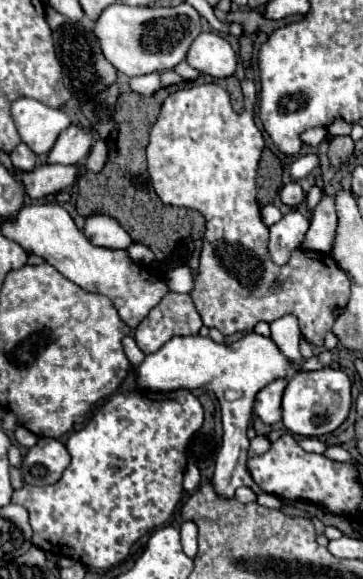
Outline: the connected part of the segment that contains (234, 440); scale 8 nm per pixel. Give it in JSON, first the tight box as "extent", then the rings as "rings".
{"extent":[136,331,290,509],"rings":[[[254,331],[246,333],[234,343],[214,343],[210,337],[172,337],[158,353],[146,355],[138,369],[136,383],[148,391],[176,391],[176,389],[208,389],[218,397],[222,407],[222,449],[216,459],[216,471],[212,477],[214,489],[222,497],[234,497],[234,491],[248,485],[257,495],[257,503],[270,509],[281,509],[284,503],[275,495],[263,492],[250,477],[246,469],[248,461],[248,423],[252,417],[256,393],[272,383],[274,379],[286,379],[290,369],[290,359],[278,349],[278,345],[264,335]]]}

